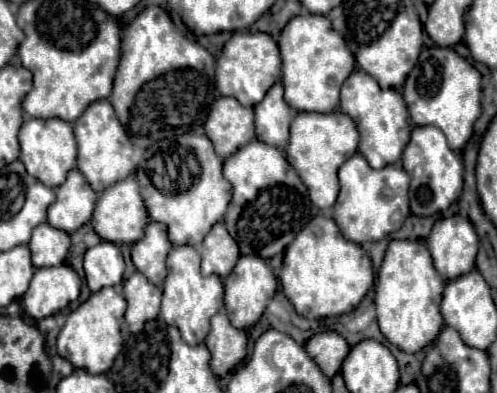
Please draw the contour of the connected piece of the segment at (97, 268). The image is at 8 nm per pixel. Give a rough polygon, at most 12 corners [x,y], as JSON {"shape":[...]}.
{"shape":[[112,242],[86,250],[92,292],[122,284],[122,252]]}

